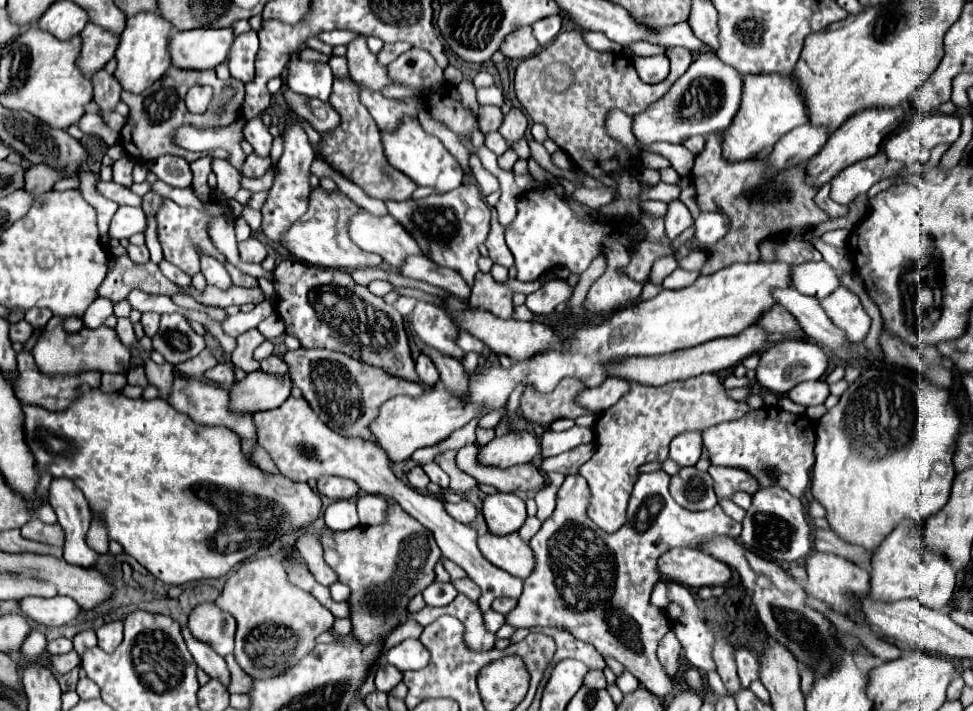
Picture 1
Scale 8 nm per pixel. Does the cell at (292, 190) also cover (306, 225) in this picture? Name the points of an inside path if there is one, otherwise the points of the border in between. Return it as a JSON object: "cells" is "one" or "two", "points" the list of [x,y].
{"cells":"two","points":[[285,250],[283,236],[307,212],[313,189]]}

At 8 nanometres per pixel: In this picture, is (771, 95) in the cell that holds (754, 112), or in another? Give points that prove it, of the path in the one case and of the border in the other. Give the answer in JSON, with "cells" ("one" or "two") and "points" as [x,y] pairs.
{"cells":"one","points":[[767,110]]}

